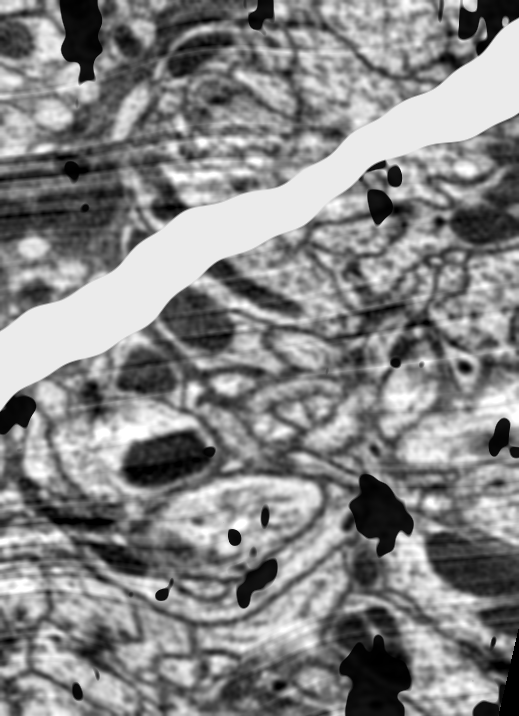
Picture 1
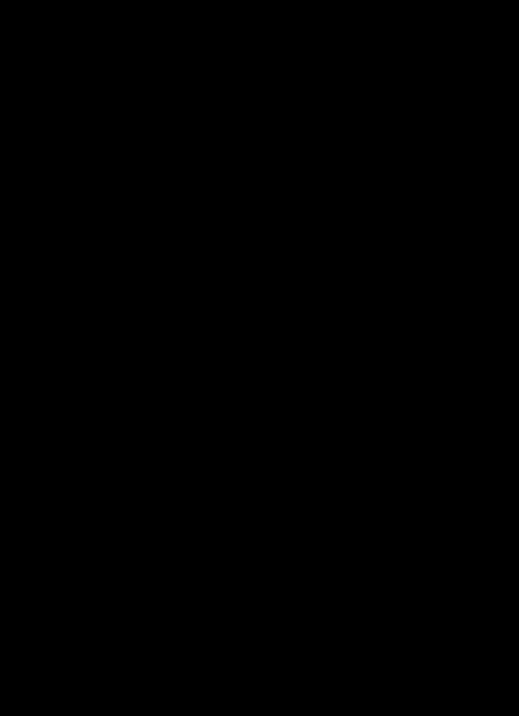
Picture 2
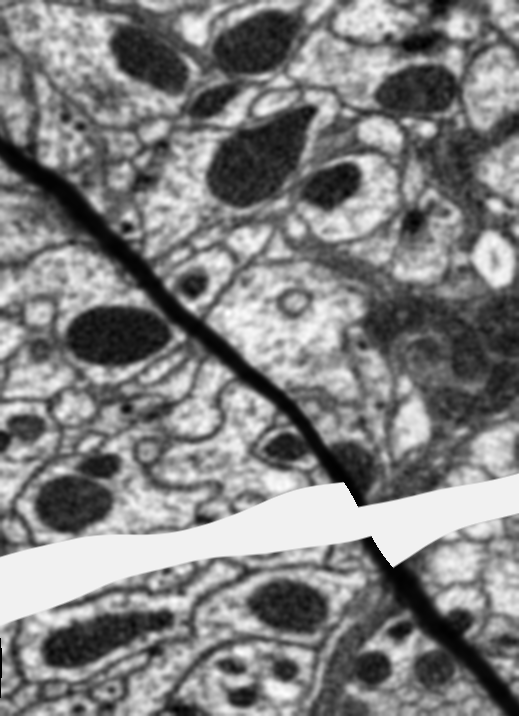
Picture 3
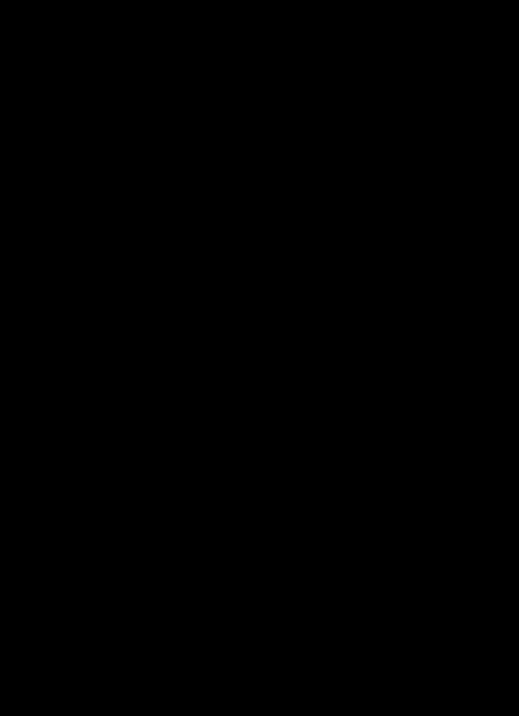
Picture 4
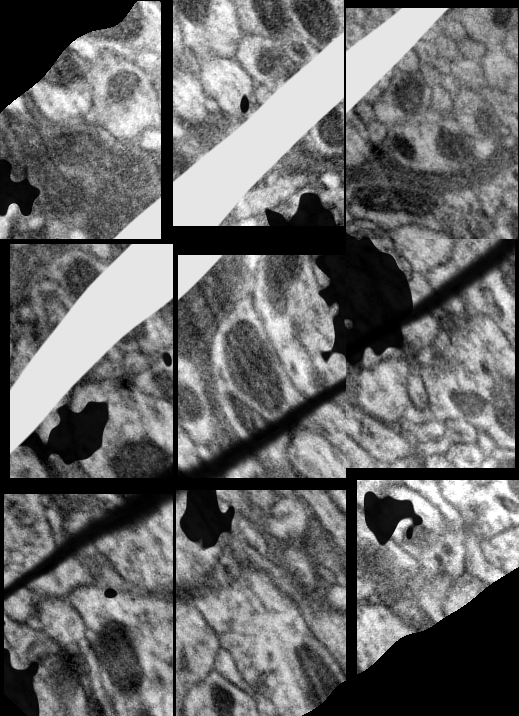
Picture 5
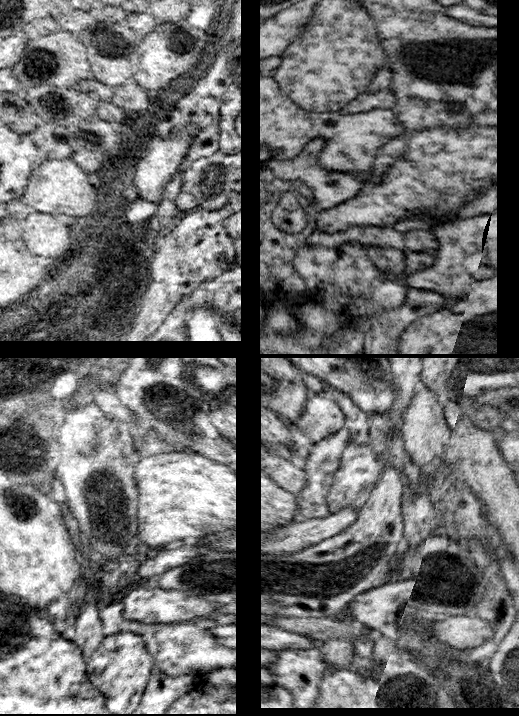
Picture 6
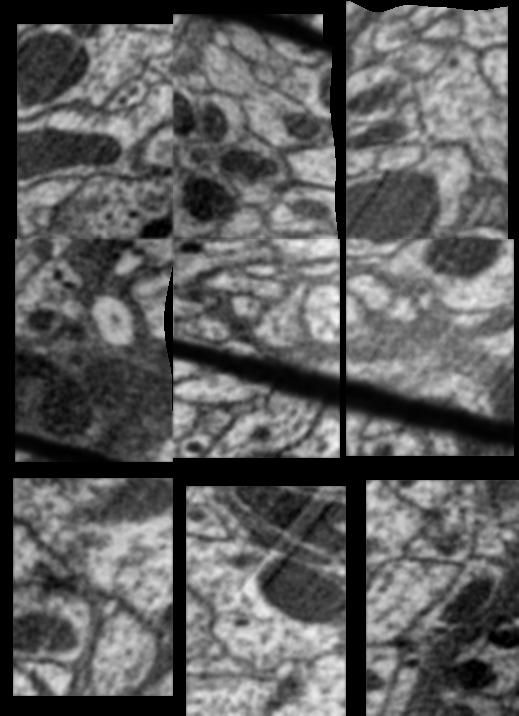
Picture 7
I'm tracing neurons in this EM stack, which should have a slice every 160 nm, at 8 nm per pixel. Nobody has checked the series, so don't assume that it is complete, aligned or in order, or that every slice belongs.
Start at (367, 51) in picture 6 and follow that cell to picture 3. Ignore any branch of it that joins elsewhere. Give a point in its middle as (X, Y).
(250, 687)

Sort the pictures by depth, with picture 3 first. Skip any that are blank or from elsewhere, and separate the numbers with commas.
3, 7, 5, 1, 6

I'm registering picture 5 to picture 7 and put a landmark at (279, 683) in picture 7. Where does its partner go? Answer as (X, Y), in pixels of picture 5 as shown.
(192, 598)

